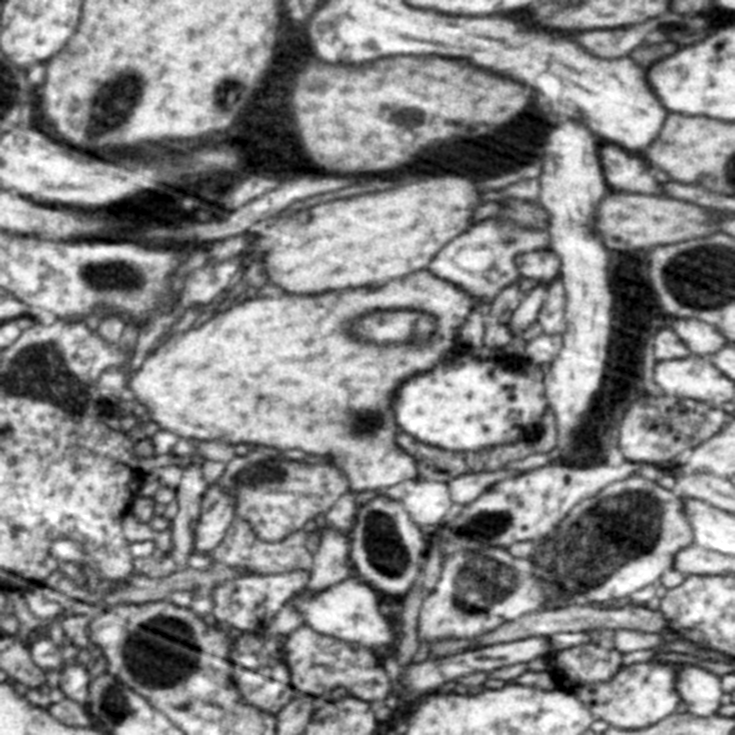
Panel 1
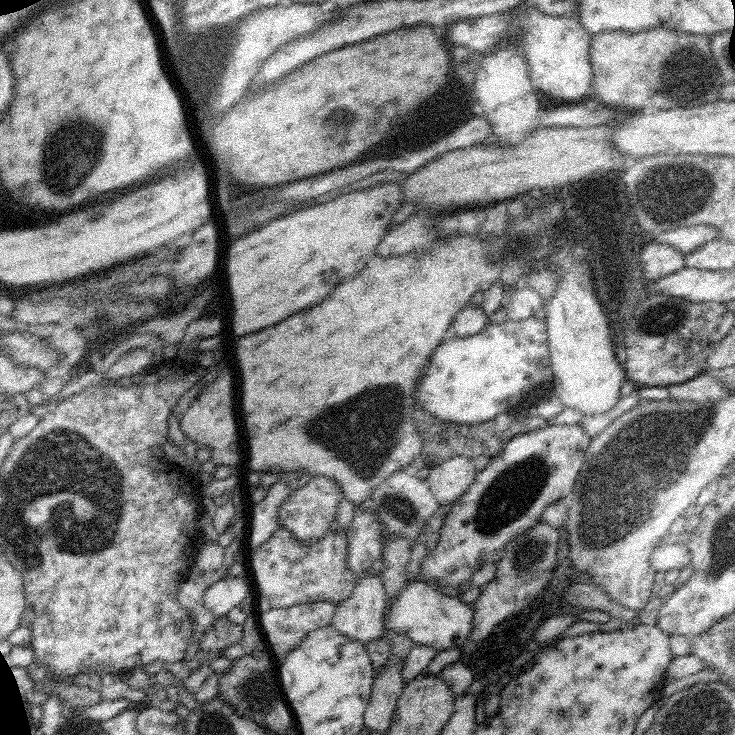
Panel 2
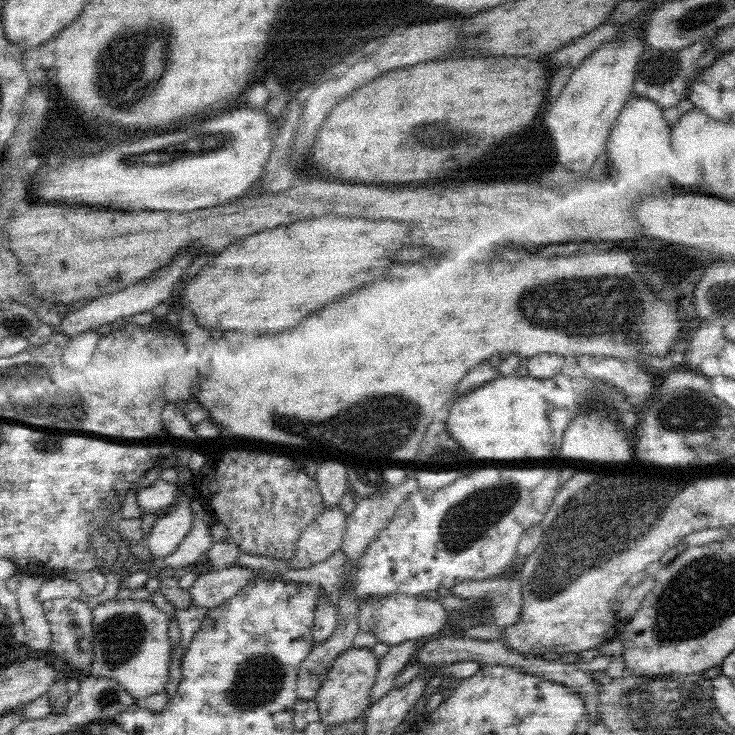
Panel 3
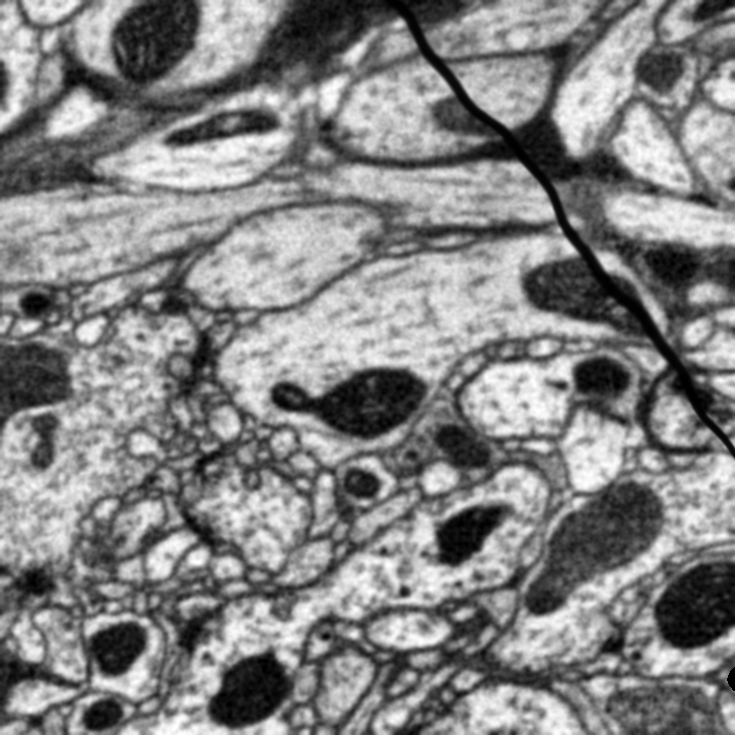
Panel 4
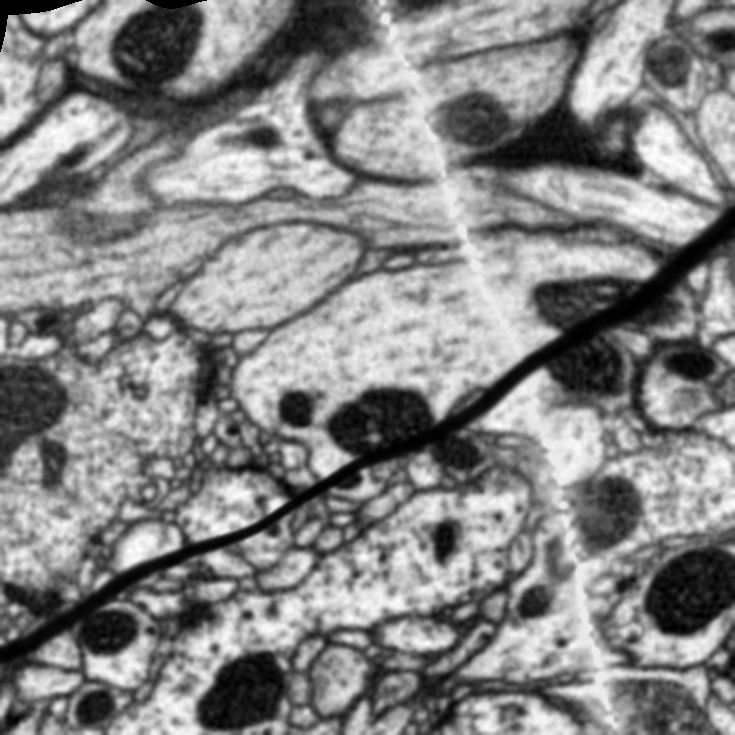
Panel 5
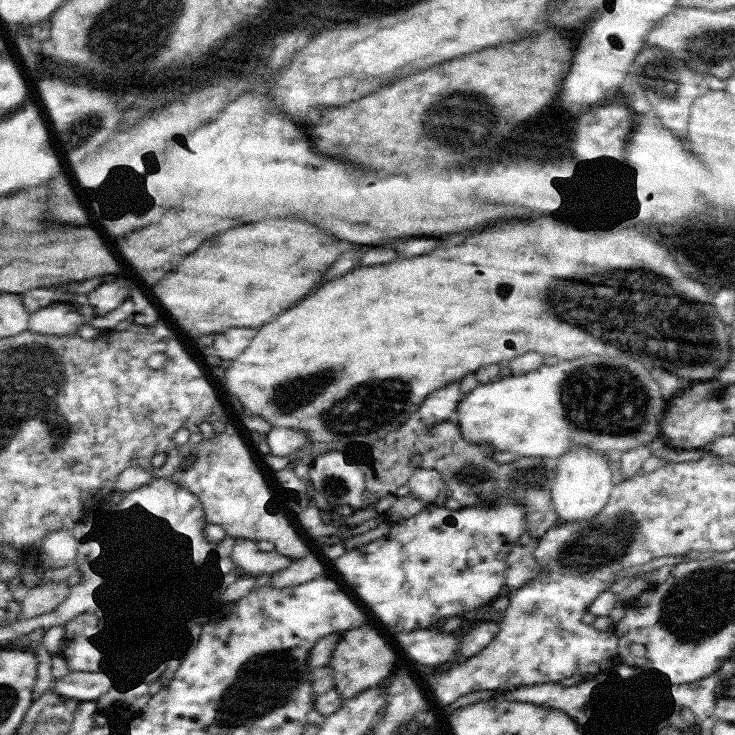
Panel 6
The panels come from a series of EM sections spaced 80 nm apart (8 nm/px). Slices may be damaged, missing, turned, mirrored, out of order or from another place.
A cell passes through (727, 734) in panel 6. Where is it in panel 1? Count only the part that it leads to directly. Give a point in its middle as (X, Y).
(700, 690)

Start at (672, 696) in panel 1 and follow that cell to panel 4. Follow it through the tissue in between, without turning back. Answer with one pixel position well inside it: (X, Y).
(697, 622)

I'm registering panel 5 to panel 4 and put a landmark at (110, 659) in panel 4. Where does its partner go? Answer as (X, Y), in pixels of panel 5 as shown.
(100, 651)

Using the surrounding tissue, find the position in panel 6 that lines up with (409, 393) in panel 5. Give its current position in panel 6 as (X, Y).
(391, 382)

